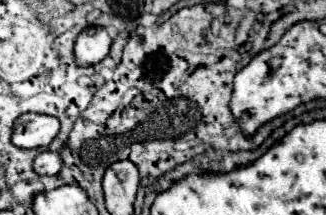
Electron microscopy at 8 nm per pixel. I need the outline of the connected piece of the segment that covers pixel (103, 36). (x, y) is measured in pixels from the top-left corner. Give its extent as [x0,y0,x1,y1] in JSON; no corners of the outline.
[75,26,111,66]

